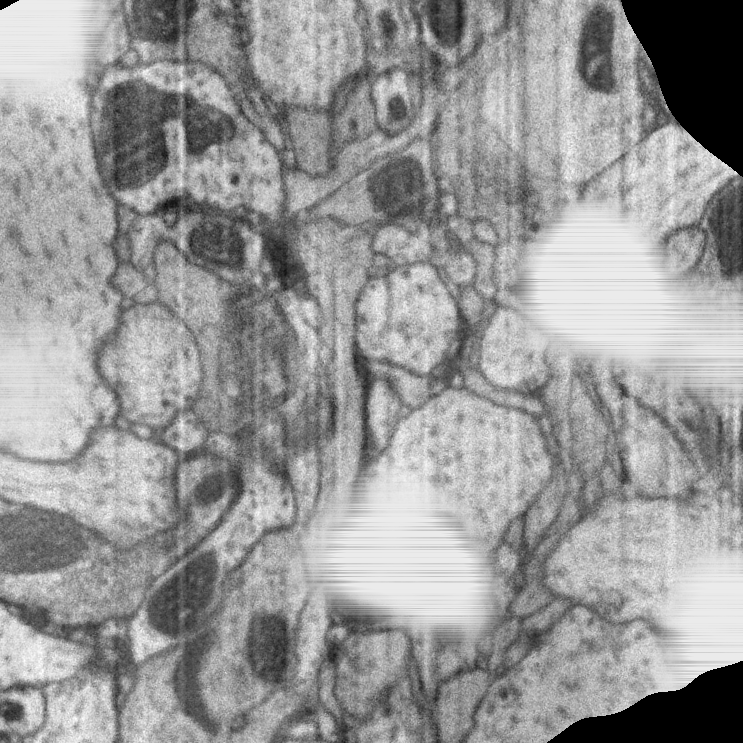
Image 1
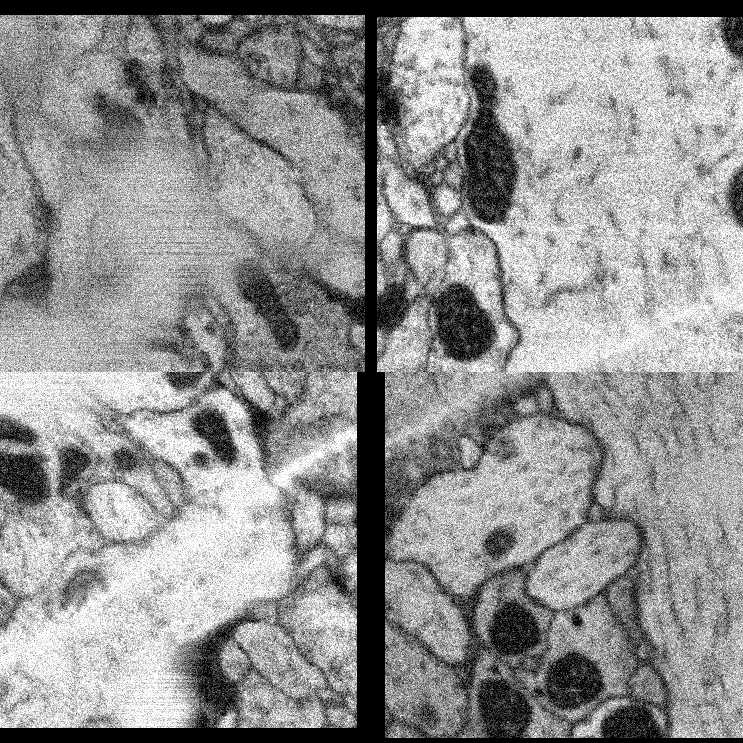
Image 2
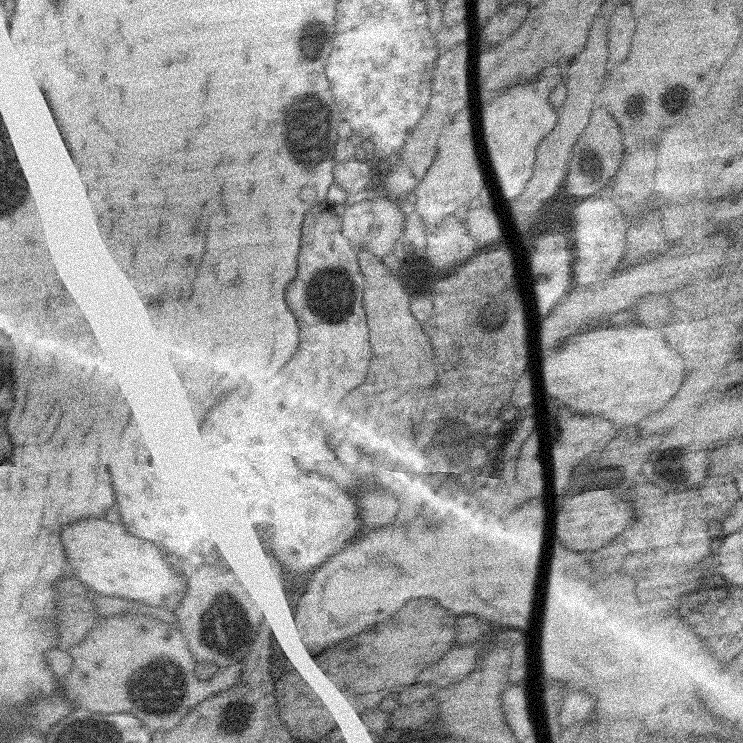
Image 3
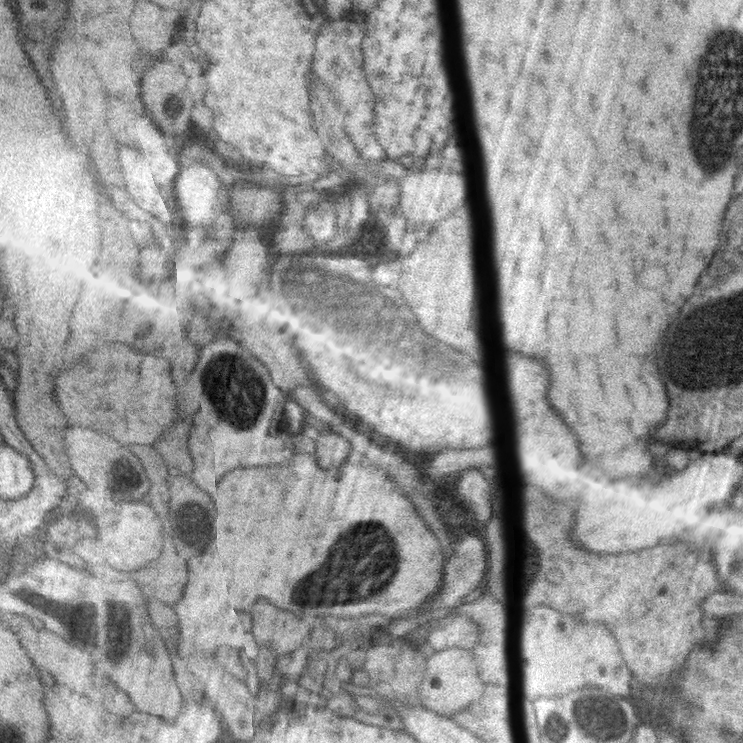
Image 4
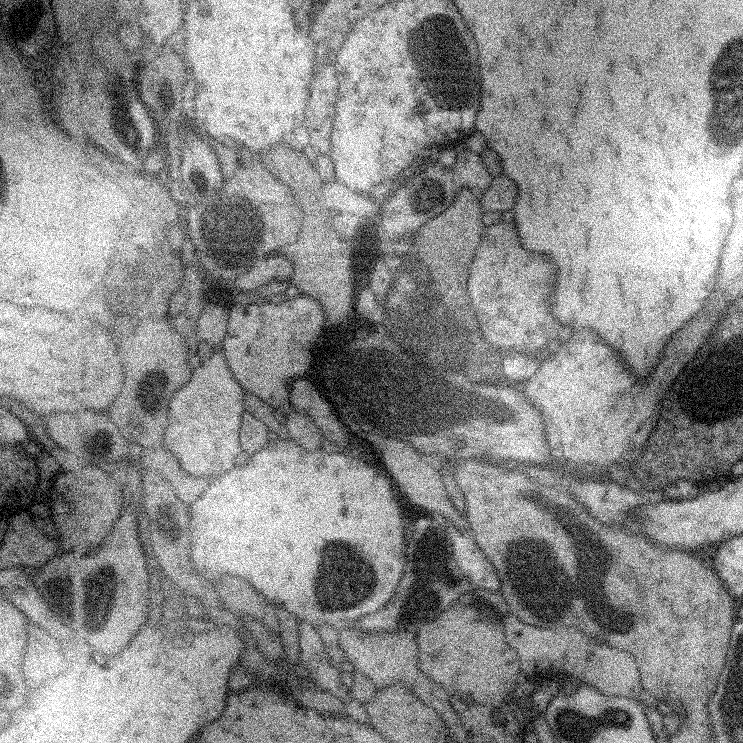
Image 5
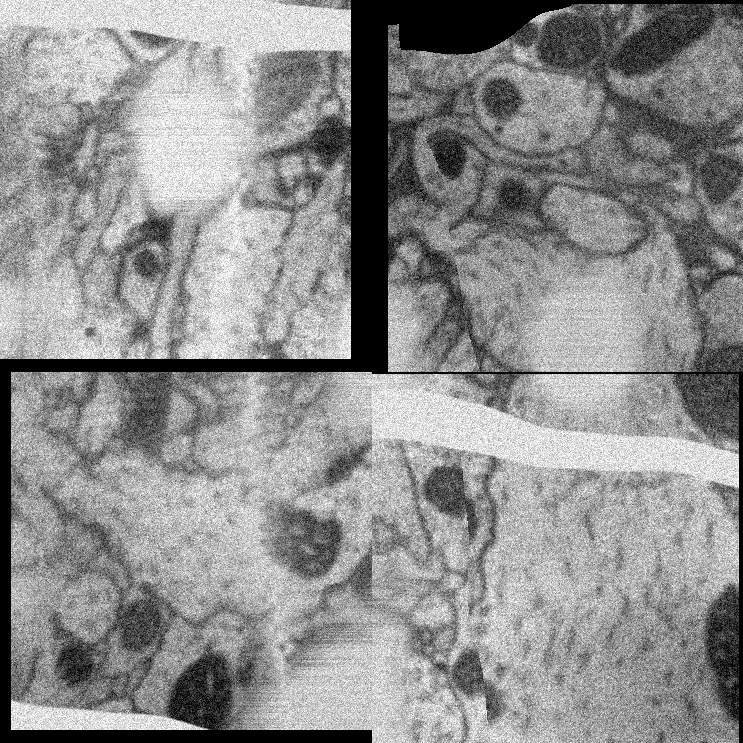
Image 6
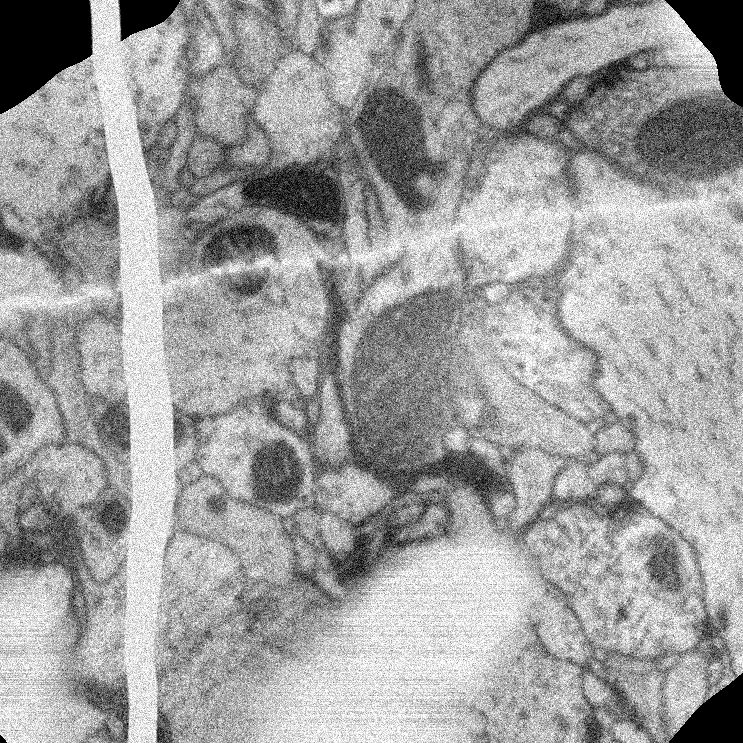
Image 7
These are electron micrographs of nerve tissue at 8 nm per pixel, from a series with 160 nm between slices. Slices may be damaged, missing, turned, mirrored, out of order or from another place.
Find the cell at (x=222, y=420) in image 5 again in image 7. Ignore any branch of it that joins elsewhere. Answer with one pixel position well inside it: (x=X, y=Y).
(x=259, y=457)

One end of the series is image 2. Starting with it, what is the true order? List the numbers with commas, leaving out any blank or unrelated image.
2, 3, 6, 4, 7, 5, 1

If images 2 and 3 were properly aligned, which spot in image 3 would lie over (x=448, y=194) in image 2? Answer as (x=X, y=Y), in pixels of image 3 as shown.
(x=350, y=165)

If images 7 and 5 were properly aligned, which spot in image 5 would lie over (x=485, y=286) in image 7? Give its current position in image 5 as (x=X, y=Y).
(x=509, y=387)

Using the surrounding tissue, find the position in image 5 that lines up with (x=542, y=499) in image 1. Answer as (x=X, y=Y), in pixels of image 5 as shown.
(x=234, y=573)

